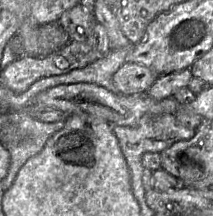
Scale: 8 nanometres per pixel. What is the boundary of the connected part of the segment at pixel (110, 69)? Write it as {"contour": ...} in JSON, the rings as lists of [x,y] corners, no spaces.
{"contour":[[[131,47],[111,50],[106,56],[84,68],[75,69],[62,75],[38,79],[23,94],[31,96],[31,101],[33,101],[39,93],[45,90],[72,84],[95,84],[115,93],[112,82],[113,75],[126,63],[126,57],[130,50]]]}

